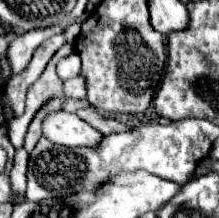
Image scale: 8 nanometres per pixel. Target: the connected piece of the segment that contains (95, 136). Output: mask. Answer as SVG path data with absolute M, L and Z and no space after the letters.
M58 111L46 117L44 121L44 135L58 145L64 147L100 147L102 133L82 121L76 113Z

